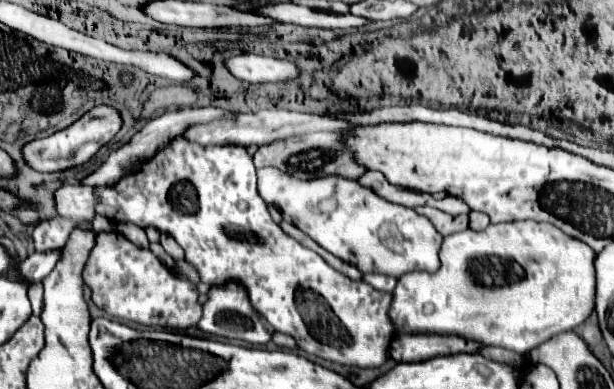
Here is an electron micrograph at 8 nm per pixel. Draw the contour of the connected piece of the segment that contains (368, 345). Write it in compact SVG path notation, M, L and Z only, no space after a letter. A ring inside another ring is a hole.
M183 135L179 137L171 137L171 141L157 153L153 155L151 159L141 159L139 165L137 165L137 173L127 173L123 175L117 183L113 185L103 185L103 187L95 187L95 211L111 221L125 221L125 223L133 223L133 225L139 225L139 227L157 227L159 231L163 233L169 233L185 251L185 259L189 263L193 263L197 269L199 269L199 275L201 275L201 281L205 283L211 283L211 285L221 285L221 283L227 283L227 281L241 281L249 293L249 299L253 303L253 307L273 325L273 329L281 331L281 333L287 333L291 335L297 345L311 353L311 355L317 355L321 359L327 359L327 361L333 361L333 363L341 363L341 365L355 365L355 367L379 367L383 363L389 361L389 347L391 347L391 341L395 337L395 327L393 327L393 321L389 319L389 303L393 301L393 295L391 293L383 293L383 291L377 291L373 289L371 285L367 285L365 281L353 281L349 277L345 277L343 273L335 271L333 267L329 267L315 251L303 247L299 241L295 241L293 237L289 237L269 215L267 211L267 205L265 201L261 199L261 195L257 193L257 177L255 177L255 167L253 167L253 161L251 161L251 155L247 153L245 147L241 145L199 145L199 143L189 143ZM177 183L189 183L195 191L195 201L199 205L195 205L195 211L193 213L185 213L185 211L179 211L173 203L171 203L171 189L173 185Z

